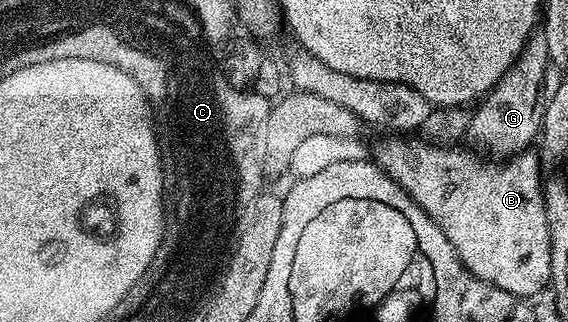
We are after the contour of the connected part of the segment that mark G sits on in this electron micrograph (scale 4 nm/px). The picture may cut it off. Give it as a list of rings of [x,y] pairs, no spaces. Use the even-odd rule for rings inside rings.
[[[535,30],[526,39],[526,45],[515,58],[514,65],[502,75],[500,82],[496,82],[492,91],[487,92],[473,109],[469,139],[472,138],[476,143],[483,144],[488,151],[500,155],[497,156],[500,158],[509,158],[519,152],[527,151],[537,141],[538,133],[542,131],[544,107],[542,87],[546,84],[546,68],[550,67],[546,33]]]

